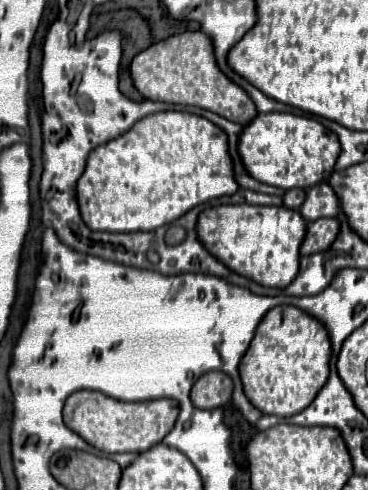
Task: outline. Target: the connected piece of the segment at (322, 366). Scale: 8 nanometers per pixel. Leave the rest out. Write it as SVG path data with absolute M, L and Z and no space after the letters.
M274 306L272 310L266 312L262 322L258 324L258 330L254 332L254 340L250 342L246 354L242 356L242 362L238 366L246 398L262 414L274 414L274 416L298 414L314 400L314 396L320 392L320 388L328 380L330 350L332 348L330 348L328 332L316 318L308 316L306 312L302 312L296 306Z

